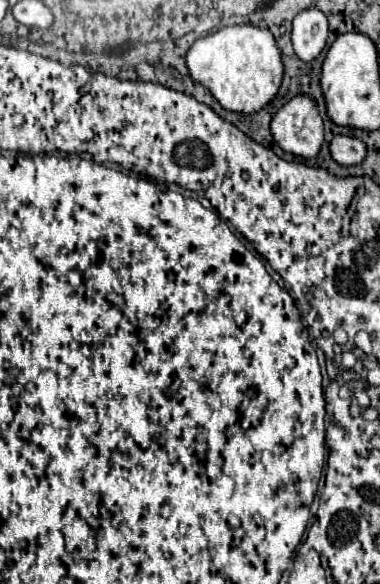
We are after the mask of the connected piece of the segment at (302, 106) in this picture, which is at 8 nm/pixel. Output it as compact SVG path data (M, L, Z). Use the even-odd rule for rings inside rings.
M309 95L289 99L273 117L271 133L283 151L305 159L315 157L323 145L323 119L315 99Z

